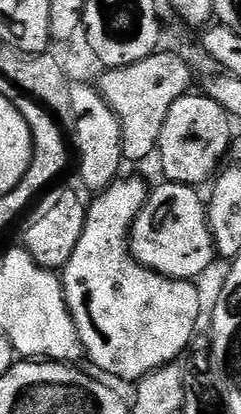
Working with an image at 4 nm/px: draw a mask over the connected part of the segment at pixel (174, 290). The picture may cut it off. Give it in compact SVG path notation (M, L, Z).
M125 177L115 179L105 191L95 194L94 204L91 202L86 208L84 233L80 233L72 258L60 272L62 292L66 294L66 304L85 358L90 358L103 371L103 376L115 375L131 381L143 379L148 373L181 360L182 350L189 345L202 315L202 295L193 282L157 275L136 262L130 252L130 228L146 204L147 194L148 187L140 180Z

